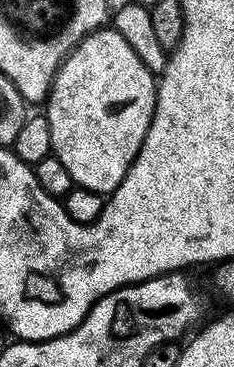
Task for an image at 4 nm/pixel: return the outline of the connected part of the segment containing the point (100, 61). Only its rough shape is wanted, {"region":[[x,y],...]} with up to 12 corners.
{"region":[[106,26],[43,108],[76,187],[112,194],[147,138],[154,73]]}

